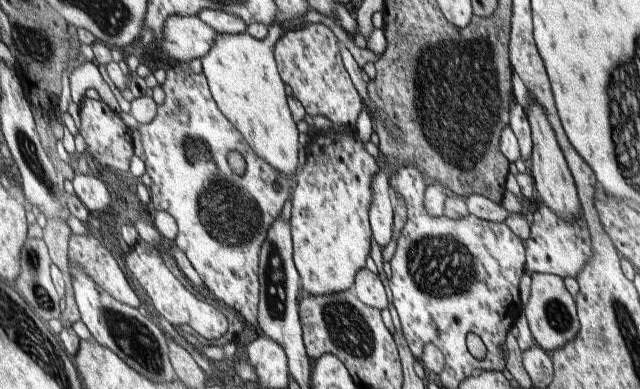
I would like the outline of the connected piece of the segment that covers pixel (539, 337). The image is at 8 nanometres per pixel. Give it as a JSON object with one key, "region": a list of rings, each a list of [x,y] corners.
{"region":[[[551,273],[532,275],[531,294],[525,306],[525,316],[534,342],[549,352],[573,340],[580,329],[574,296],[567,290],[564,280]]]}

